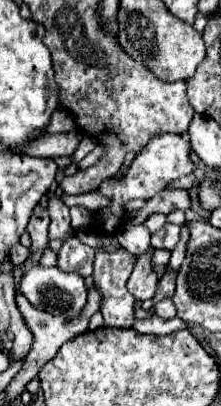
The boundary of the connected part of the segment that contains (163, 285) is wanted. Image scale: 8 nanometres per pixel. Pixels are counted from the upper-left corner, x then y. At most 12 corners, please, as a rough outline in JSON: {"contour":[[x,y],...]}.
{"contour":[[166,271],[158,281],[152,303],[160,303],[174,295],[176,273]]}

